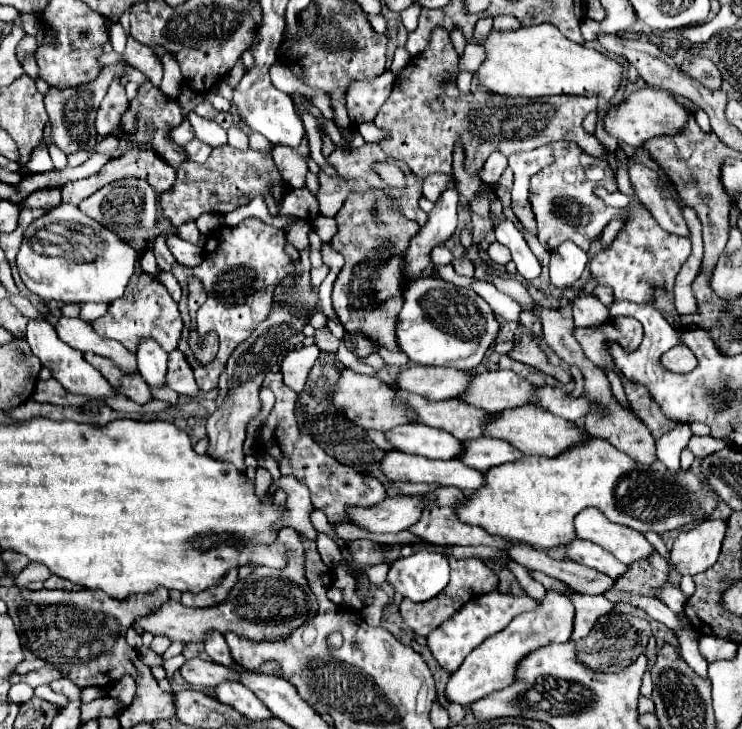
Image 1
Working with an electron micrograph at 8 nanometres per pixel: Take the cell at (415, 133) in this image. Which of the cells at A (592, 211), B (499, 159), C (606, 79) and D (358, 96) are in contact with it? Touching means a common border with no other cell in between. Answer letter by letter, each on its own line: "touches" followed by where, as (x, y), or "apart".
A: touches (579, 147)
B: touches (489, 156)
C: touches (536, 97)
D: touches (386, 99)

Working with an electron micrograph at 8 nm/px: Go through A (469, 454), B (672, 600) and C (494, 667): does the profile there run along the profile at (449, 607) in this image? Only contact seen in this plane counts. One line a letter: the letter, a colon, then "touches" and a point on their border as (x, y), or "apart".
A: apart
B: apart
C: apart

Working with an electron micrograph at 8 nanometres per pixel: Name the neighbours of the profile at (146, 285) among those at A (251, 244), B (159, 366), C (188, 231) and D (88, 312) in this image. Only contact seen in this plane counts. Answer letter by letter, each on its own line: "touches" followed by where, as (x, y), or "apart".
A: touches (180, 314)
B: touches (155, 341)
C: apart
D: touches (102, 316)

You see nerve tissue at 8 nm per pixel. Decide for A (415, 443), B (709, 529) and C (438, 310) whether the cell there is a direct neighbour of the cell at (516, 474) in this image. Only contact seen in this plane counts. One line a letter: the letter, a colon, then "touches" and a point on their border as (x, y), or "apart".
A: apart
B: touches (696, 525)
C: apart

